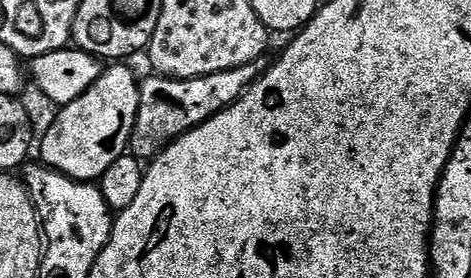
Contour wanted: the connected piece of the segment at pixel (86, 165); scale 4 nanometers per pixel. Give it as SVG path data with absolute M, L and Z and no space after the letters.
M127 64L108 65L89 92L77 96L77 100L56 113L59 115L43 134L43 143L37 146L37 154L39 150L43 157L40 158L42 165L77 182L94 183L113 160L128 153L137 120L140 85L140 79L135 79Z

